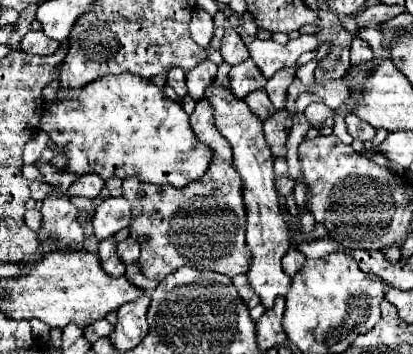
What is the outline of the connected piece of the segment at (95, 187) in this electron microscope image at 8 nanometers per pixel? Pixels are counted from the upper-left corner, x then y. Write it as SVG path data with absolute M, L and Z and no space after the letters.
M83 175L69 187L69 195L85 195L85 197L93 199L101 193L103 185L105 183L103 183L103 179L99 179L99 175Z

